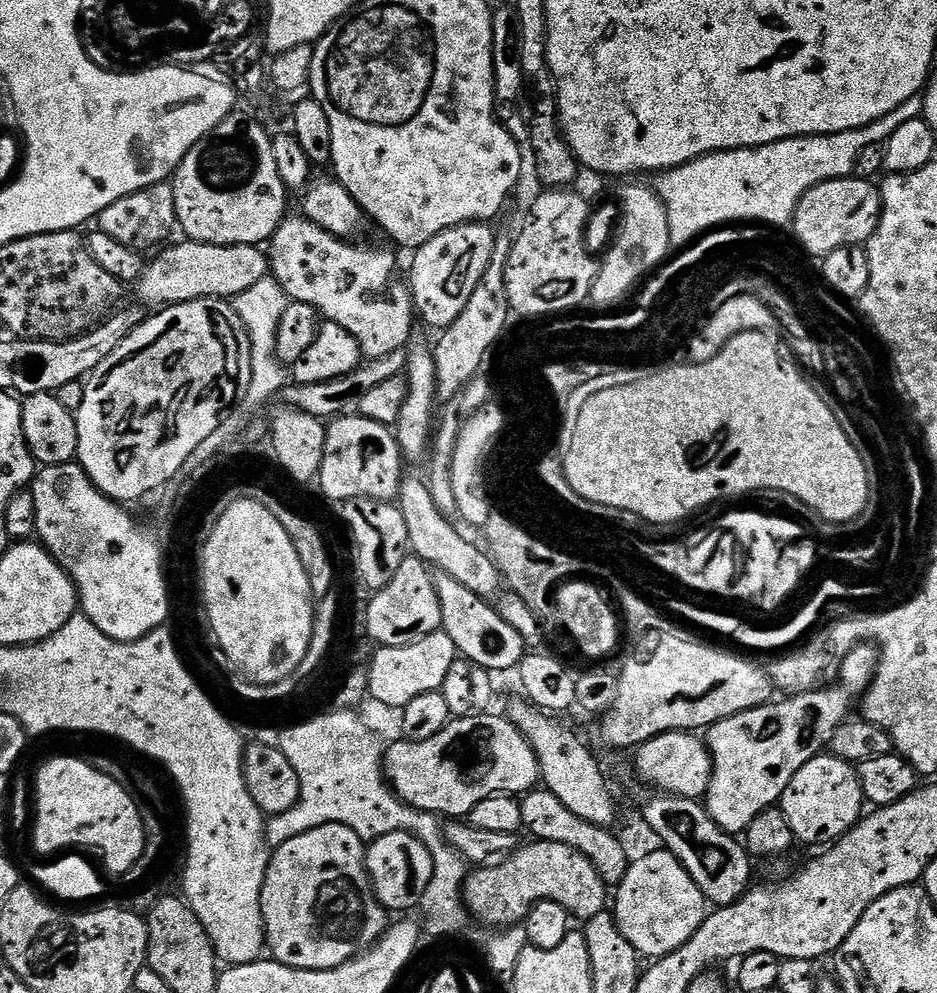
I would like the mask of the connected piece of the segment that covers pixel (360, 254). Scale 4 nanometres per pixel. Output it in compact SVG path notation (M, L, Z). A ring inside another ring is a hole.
M302 214L289 215L280 223L270 247L266 256L284 293L314 306L325 321L345 328L358 342L361 357L381 360L409 343L414 305L409 285L396 280L395 251L359 248L356 242L331 236ZM320 260L332 260L332 264L320 268Z

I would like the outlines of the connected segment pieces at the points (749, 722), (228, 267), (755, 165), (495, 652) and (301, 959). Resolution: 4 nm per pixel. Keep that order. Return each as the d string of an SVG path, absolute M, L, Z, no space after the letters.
M861 642L849 652L838 673L840 684L833 688L817 687L810 692L789 695L787 698L777 699L760 705L759 708L751 708L742 714L734 714L730 718L720 720L712 725L706 732L706 743L708 753L712 756L712 781L708 784L706 795L706 807L710 818L722 826L722 830L733 834L742 834L768 808L779 805L780 795L790 786L790 778L806 766L815 756L821 755L825 751L826 745L838 730L842 721L849 719L852 708L851 698L872 683L873 675L876 671L876 664L880 660L880 652L877 645L872 642Z
M183 243L165 247L151 257L134 288L139 303L167 306L205 298L235 298L266 274L266 256L257 245Z
M883 116L866 126L845 132L825 136L795 136L757 148L712 152L681 168L669 168L659 173L655 177L654 189L669 214L672 244L691 245L701 234L733 222L759 222L764 226L791 225L798 202L811 188L822 182L851 177L862 150L871 144L883 145L894 134L896 126L897 121L892 116Z
M436 572L434 579L438 602L442 606L442 630L454 638L457 653L469 664L486 668L493 674L519 669L520 660L526 654L522 634L498 615L485 597L474 594L474 590L466 590L462 582L454 582L454 578L444 572Z
M327 824L326 826L318 826L314 830L306 830L306 834L298 834L298 838L290 838L290 842L286 842L271 853L264 885L260 891L260 909L264 915L266 944L270 949L271 959L276 960L279 964L285 964L291 968L301 968L302 970L337 968L345 964L348 960L354 960L357 956L367 952L384 935L390 924L390 916L386 909L380 905L372 889L372 883L364 865L365 851L365 841L361 840L358 834L354 834L354 830L350 830L341 824Z

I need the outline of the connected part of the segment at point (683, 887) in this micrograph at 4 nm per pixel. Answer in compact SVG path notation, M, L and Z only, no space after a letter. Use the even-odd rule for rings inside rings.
M667 850L648 852L631 861L626 878L614 892L614 915L626 942L641 957L659 958L678 950L698 930L706 915L702 890L690 874Z

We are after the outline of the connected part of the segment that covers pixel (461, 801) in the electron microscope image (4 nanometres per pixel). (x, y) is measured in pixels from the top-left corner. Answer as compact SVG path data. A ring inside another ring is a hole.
M492 714L457 716L449 720L445 728L438 730L438 734L434 734L434 738L426 738L425 740L405 740L400 738L397 739L397 744L389 743L384 753L384 775L388 783L392 785L393 792L395 792L404 803L409 804L412 808L418 809L419 812L430 812L440 818L466 818L472 813L474 806L478 806L478 802L482 802L482 798L490 798L491 796L501 794L527 794L533 791L533 789L541 783L541 778L540 763L534 754L534 750L530 746L530 742L503 715L488 715Z

